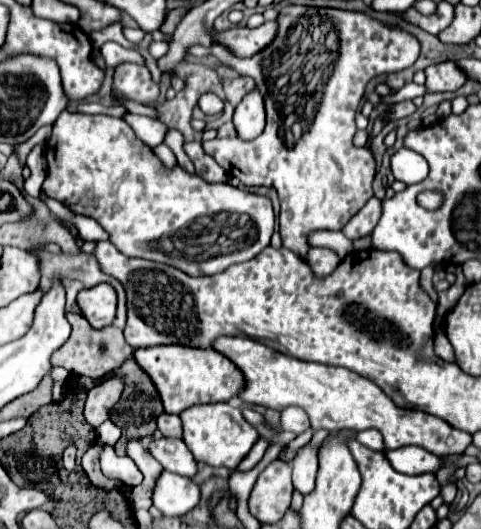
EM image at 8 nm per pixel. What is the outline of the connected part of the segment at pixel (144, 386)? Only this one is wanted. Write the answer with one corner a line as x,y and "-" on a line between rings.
134,359
126,361
114,375
124,381
124,393
122,393
120,401
114,405
110,419
122,427
122,439
116,443
116,453
126,455
126,443
128,441
150,437
156,431
156,419
158,419
158,415
164,413
164,407
162,407
156,385
152,383
152,379
142,371
142,367

